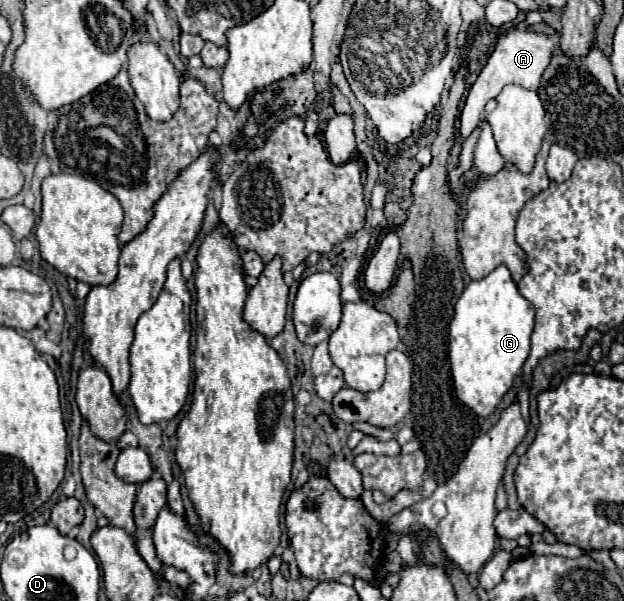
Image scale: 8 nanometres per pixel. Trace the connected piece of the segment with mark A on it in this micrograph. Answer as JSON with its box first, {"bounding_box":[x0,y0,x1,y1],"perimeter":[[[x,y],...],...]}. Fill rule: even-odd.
{"bounding_box":[460,27,554,139],"perimeter":[[[520,27],[520,29],[510,29],[504,37],[500,37],[490,59],[486,61],[484,69],[480,71],[476,83],[472,85],[472,89],[466,97],[466,105],[460,115],[460,135],[466,139],[476,129],[478,121],[484,117],[484,105],[492,97],[496,97],[504,85],[518,83],[526,89],[538,89],[540,81],[542,81],[542,73],[550,65],[552,53],[554,53],[554,43],[544,33],[534,33],[534,31]]]}

